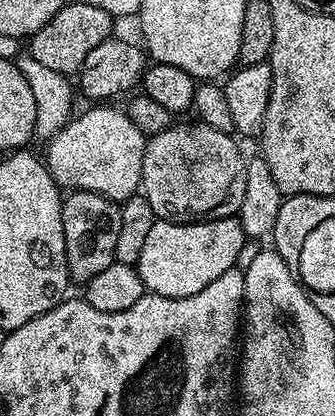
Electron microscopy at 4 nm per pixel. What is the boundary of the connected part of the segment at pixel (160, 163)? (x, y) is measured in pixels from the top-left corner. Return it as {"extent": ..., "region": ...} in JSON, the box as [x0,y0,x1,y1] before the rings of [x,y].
{"extent":[141,122,248,223],"region":[[[176,122],[148,138],[141,165],[141,194],[153,205],[156,220],[201,223],[208,219],[230,219],[238,216],[241,209],[248,160],[240,144],[235,144],[226,131],[194,122]]]}

